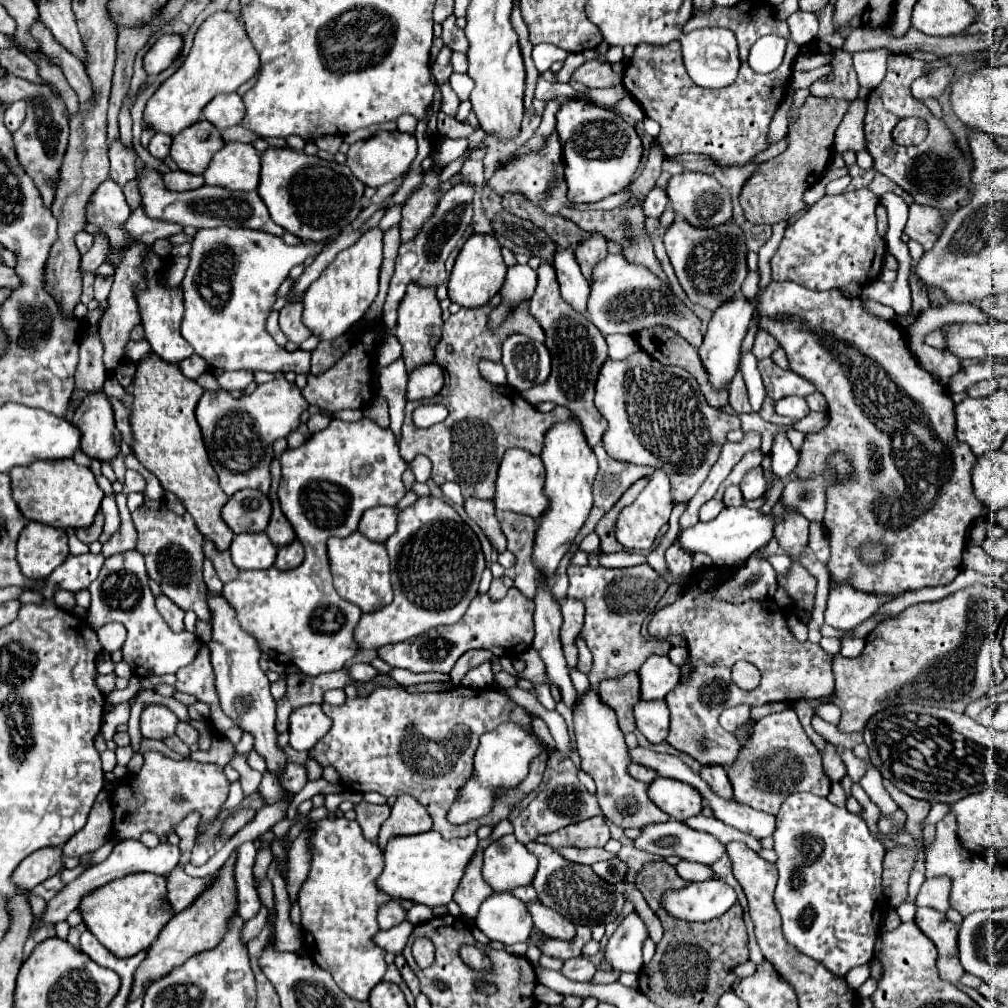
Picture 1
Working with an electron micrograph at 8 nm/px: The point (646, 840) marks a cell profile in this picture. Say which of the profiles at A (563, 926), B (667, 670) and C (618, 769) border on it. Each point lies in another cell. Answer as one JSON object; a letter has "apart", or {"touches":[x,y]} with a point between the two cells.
{"A":"apart","B":"apart","C":{"touches":[654,823]}}

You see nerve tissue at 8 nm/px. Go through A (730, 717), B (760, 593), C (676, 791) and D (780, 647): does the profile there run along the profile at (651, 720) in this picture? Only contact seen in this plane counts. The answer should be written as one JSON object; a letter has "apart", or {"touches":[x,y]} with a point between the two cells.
{"A":"apart","B":"apart","C":"apart","D":{"touches":[669,718]}}

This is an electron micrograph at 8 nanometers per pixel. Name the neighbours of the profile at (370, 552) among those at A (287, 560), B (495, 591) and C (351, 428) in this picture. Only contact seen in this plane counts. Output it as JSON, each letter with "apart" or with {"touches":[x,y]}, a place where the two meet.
{"A":"apart","B":"apart","C":{"touches":[331,573]}}

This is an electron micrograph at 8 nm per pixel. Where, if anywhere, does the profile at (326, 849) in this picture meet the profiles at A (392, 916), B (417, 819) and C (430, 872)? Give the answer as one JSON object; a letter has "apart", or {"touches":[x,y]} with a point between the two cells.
{"A":{"touches":[377,913]},"B":{"touches":[378,846]},"C":{"touches":[377,879]}}

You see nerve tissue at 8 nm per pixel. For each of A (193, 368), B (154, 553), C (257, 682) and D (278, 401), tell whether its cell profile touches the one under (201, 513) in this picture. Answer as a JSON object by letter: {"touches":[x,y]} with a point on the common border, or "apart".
{"A":{"touches":[184,374]},"B":{"touches":[149,471]},"C":"apart","D":{"touches":[206,448]}}

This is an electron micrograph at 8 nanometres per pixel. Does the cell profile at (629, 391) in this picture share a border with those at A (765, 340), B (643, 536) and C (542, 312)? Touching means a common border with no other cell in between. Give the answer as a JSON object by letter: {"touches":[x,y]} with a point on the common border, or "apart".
{"A":"apart","B":{"touches":[669,484]},"C":{"touches":[594,402]}}

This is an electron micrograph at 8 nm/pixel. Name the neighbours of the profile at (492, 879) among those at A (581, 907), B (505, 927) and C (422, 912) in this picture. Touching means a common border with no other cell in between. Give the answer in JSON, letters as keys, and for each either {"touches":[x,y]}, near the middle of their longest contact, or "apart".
{"A":{"touches":[537,861]},"B":{"touches":[501,891]},"C":"apart"}

